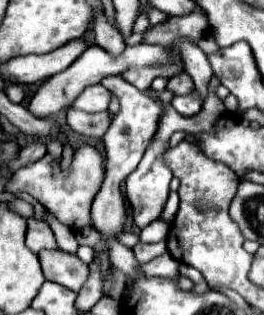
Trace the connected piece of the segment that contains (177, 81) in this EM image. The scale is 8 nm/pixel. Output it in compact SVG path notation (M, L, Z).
M181 72L181 74L175 74L173 78L169 78L167 90L173 92L173 96L187 96L187 94L191 94L195 90L195 86L193 86L191 76Z

